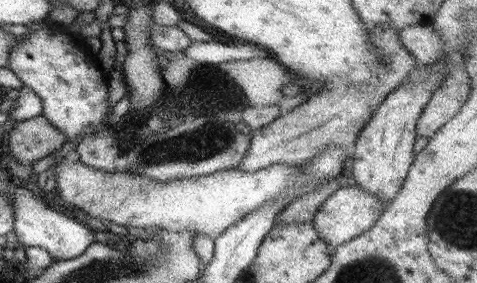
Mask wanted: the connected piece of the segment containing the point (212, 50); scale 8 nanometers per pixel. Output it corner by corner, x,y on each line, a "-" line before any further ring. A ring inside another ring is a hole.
217,40
193,42
183,51
190,59
194,59
196,65
216,65
230,61
249,60
252,58
271,58
267,51
253,43
238,42
234,45
224,44

